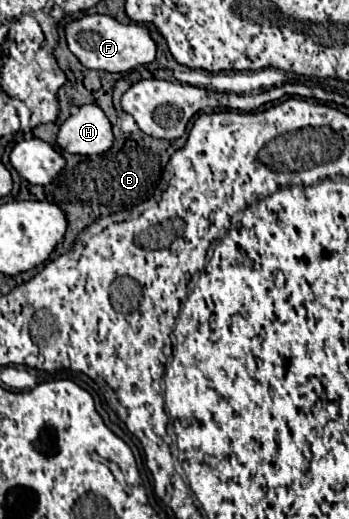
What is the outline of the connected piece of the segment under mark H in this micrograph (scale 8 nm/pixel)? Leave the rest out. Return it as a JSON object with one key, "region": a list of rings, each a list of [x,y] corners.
{"region":[[[82,105],[58,131],[58,145],[68,153],[98,155],[108,151],[112,143],[112,123],[98,105]]]}

